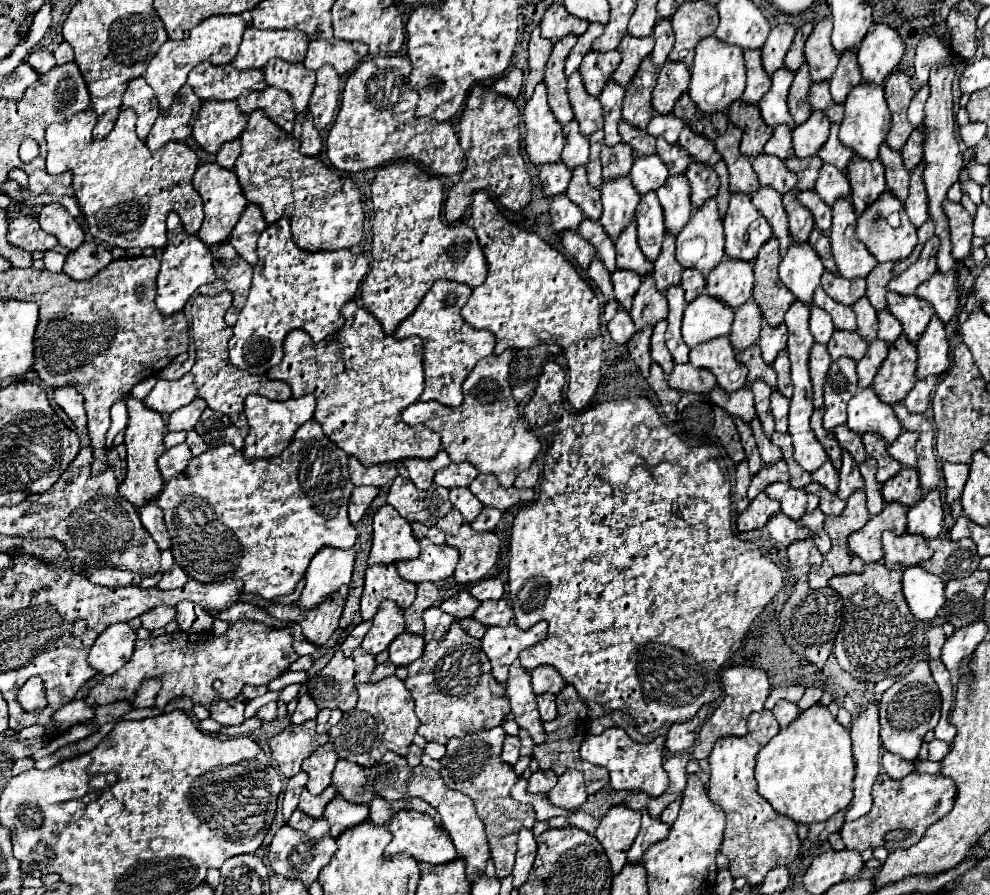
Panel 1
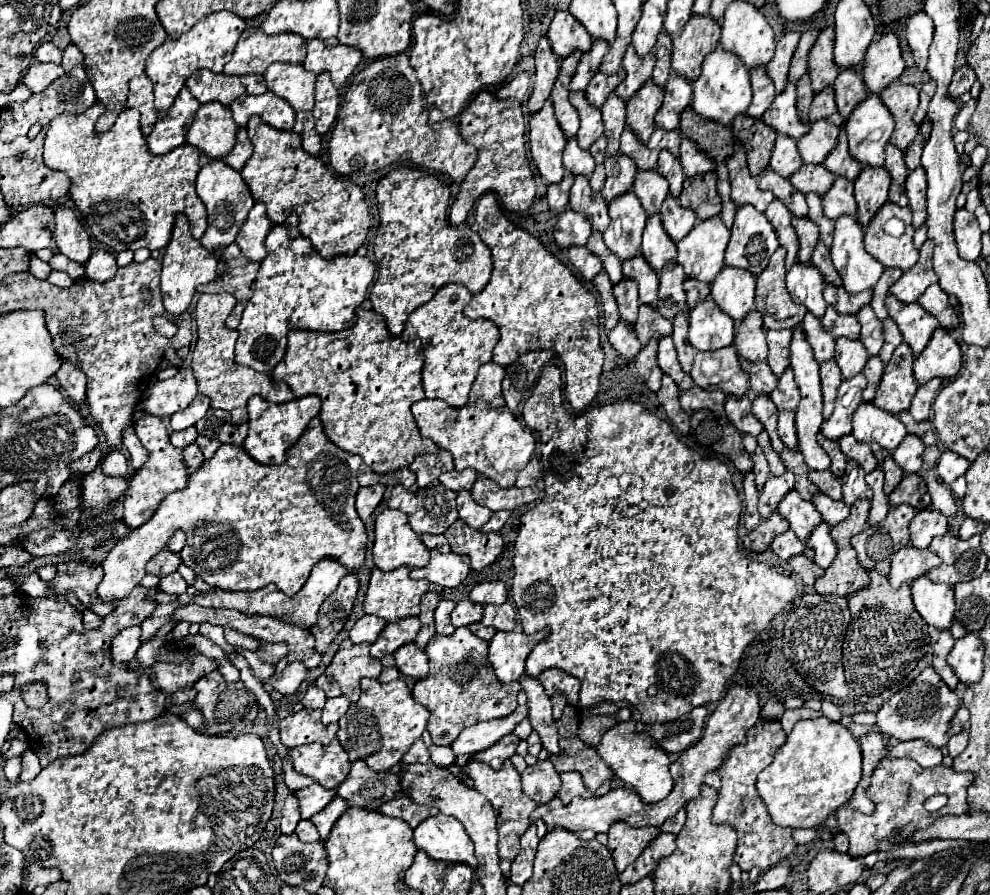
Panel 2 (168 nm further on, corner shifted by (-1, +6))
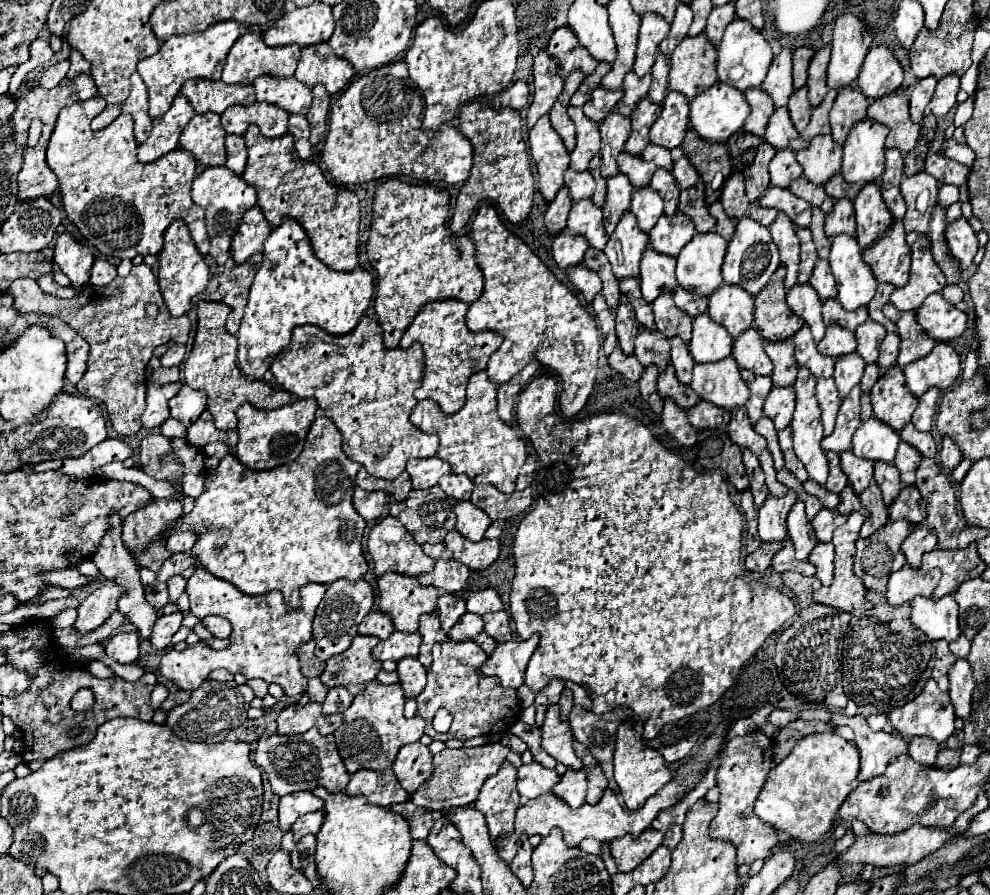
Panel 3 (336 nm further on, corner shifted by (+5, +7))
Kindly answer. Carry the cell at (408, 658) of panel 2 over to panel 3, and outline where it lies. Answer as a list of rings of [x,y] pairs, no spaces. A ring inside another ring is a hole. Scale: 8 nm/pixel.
[[[412,657],[398,661],[398,675],[406,697],[418,697],[418,693],[422,693],[422,689],[426,687],[426,669]]]

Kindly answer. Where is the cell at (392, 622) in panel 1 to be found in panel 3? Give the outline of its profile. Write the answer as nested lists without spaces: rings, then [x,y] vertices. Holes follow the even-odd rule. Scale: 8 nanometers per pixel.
[[[394,631],[388,639],[380,641],[374,647],[374,657],[378,661],[400,661],[404,657],[418,657],[418,649],[420,649],[420,633],[402,633],[402,631]]]

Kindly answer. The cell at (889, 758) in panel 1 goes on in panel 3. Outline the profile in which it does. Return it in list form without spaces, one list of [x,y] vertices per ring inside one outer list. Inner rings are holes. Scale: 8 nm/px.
[[[912,737],[910,739],[910,757],[922,765],[934,765],[940,753],[940,745],[930,737]]]

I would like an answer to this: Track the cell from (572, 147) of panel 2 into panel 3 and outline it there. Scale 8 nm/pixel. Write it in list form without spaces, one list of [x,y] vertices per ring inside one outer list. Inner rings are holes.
[[[568,169],[566,175],[564,175],[564,179],[566,179],[566,187],[570,191],[572,201],[592,199],[594,189],[596,189],[596,183],[594,183],[594,177],[588,171],[576,173],[574,169]]]

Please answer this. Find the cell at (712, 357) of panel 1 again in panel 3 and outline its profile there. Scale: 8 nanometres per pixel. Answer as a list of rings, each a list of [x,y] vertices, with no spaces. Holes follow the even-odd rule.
[[[732,357],[710,365],[696,363],[690,387],[700,399],[728,411],[746,405],[750,397],[748,385],[740,377],[740,369]]]

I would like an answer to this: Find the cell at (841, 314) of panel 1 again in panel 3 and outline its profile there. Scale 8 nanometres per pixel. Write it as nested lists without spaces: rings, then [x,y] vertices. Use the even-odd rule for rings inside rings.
[[[830,325],[826,329],[826,337],[818,343],[818,351],[830,357],[842,357],[856,351],[856,337],[852,331],[842,329],[838,325]]]

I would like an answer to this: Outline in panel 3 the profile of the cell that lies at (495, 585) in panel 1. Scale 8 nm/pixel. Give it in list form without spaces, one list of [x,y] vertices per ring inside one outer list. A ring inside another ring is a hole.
[[[480,589],[480,591],[470,593],[466,605],[468,605],[468,611],[476,613],[476,615],[494,613],[494,611],[504,609],[504,605],[502,605],[502,601],[494,589]]]

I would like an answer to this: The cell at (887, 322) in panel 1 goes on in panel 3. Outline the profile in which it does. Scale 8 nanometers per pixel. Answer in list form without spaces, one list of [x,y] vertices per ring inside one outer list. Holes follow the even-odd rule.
[[[888,333],[886,339],[882,341],[880,357],[878,357],[878,365],[880,365],[880,373],[882,373],[882,375],[884,375],[890,367],[896,365],[898,351],[900,351],[900,337],[898,337],[896,333]]]

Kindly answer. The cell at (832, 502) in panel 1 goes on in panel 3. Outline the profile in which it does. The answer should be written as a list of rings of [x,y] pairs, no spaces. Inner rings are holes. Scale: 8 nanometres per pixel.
[[[822,509],[814,521],[812,521],[812,527],[814,527],[814,533],[818,537],[818,541],[822,543],[830,543],[832,541],[832,533],[836,527],[844,525],[846,523],[846,515],[838,513],[838,511],[830,511],[830,509]]]

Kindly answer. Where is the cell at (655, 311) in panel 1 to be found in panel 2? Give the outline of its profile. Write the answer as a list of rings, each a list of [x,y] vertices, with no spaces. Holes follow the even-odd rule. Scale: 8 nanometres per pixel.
[[[640,304],[640,312],[638,312],[638,320],[634,324],[636,334],[642,342],[642,346],[646,346],[646,342],[650,338],[662,338],[662,336],[670,336],[672,334],[672,322],[666,320],[656,308],[652,306],[644,306]]]

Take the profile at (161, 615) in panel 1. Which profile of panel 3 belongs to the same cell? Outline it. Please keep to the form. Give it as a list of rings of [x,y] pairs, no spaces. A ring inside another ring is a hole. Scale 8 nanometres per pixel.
[[[308,641],[308,643],[302,647],[300,665],[302,665],[302,673],[304,673],[306,677],[320,677],[320,675],[322,675],[326,663],[314,659],[314,641]]]

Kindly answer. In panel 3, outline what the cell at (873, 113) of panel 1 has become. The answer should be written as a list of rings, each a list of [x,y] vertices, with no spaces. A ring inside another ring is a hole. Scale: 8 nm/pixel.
[[[864,119],[856,123],[844,143],[842,177],[846,183],[878,183],[884,173],[884,141],[888,129]]]

